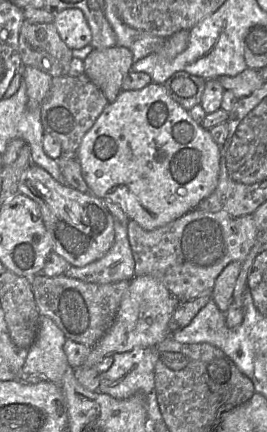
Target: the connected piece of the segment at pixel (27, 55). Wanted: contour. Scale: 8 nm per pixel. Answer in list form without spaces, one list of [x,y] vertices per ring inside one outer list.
[[[23,21],[19,32],[23,66],[35,67],[51,77],[68,75],[72,50],[62,41],[53,23]]]

